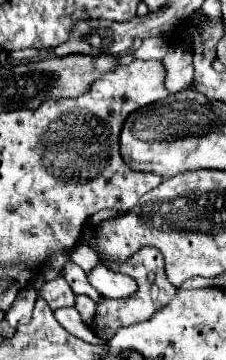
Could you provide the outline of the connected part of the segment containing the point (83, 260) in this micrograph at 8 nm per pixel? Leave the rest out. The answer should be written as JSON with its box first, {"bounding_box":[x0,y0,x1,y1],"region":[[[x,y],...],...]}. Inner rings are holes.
{"bounding_box":[71,243,99,271],"region":[[[81,243],[79,247],[75,247],[75,253],[71,253],[71,261],[75,261],[83,271],[89,271],[99,263],[97,255],[91,251],[87,243]]]}

